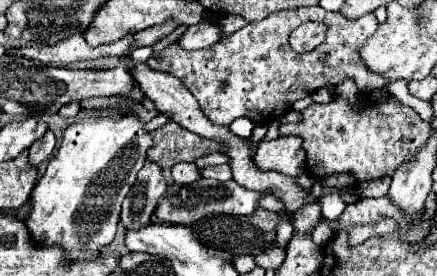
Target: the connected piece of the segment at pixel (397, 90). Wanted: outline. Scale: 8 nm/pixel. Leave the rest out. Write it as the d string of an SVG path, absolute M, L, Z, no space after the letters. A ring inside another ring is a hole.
M391 82L387 88L389 88L389 92L391 92L399 102L403 102L405 106L411 106L411 108L417 106L419 100L417 100L415 96L409 94L409 90L407 90L407 82Z

